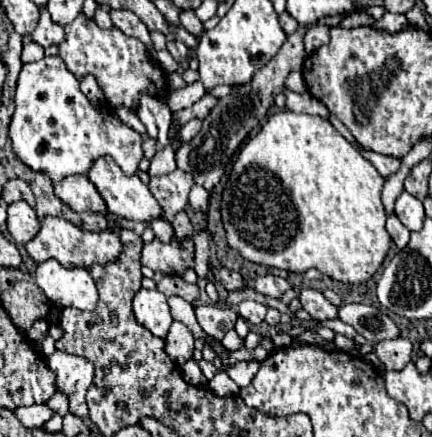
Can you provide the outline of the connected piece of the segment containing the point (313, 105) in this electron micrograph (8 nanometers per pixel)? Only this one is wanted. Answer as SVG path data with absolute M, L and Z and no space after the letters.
M283 86L282 92L285 93L285 97L287 97L287 109L289 109L289 111L309 113L309 115L321 115L321 117L329 119L327 107L325 107L319 99L315 99L313 95L309 95L309 93L301 93L301 95L299 95L299 93L289 91L285 86Z

